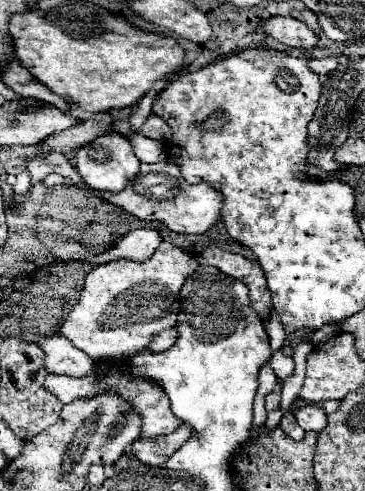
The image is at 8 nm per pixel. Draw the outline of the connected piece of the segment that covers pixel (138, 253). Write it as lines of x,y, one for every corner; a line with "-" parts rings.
138,228
138,230
132,230
130,234
126,234
114,248
106,250
104,254
100,254
96,258
90,258
88,262
92,266
104,264
104,262
110,262
110,260
116,260
116,258
128,258
128,260
140,262
140,260
150,258
160,242
162,242
160,230
156,230
156,228

